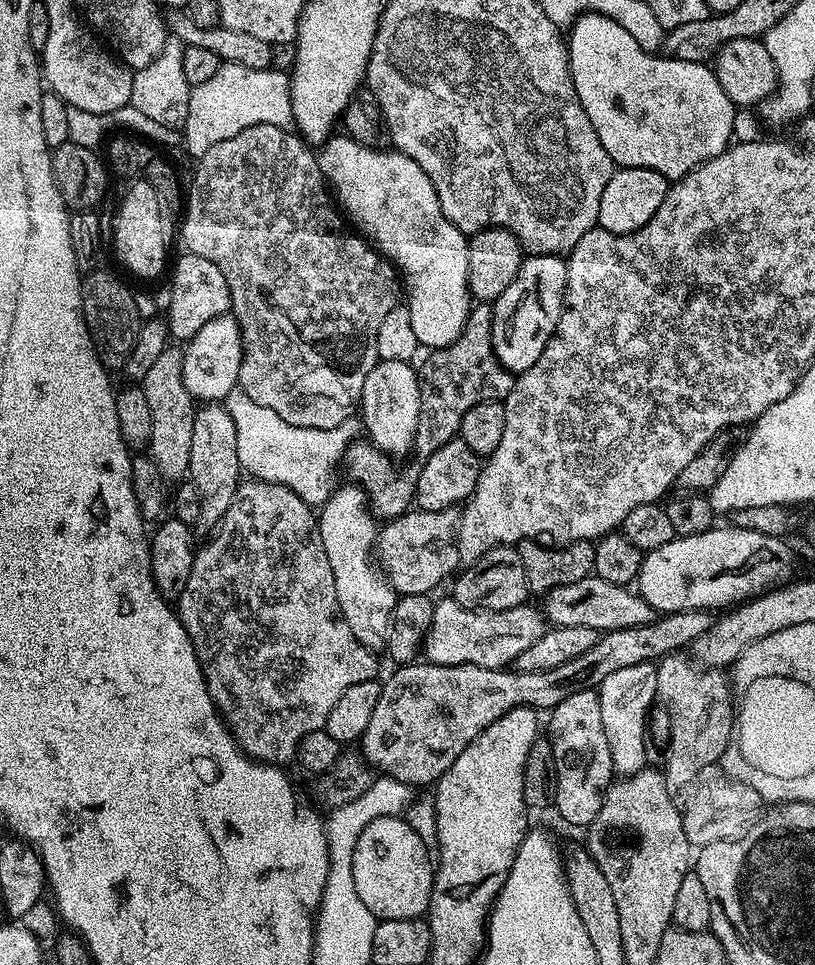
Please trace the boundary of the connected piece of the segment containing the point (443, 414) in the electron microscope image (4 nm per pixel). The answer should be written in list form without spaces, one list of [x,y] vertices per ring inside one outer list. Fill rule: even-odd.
[[[477,303],[468,311],[466,326],[454,342],[445,348],[437,348],[427,353],[424,365],[419,365],[420,378],[420,413],[416,427],[415,455],[427,458],[444,446],[446,442],[457,439],[462,426],[462,414],[470,410],[470,406],[478,406],[478,402],[487,400],[504,401],[514,386],[516,376],[494,354],[492,341],[492,304]]]

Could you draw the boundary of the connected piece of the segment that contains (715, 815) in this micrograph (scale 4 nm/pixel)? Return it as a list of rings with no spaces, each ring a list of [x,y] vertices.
[[[711,764],[706,766],[706,770],[702,770],[702,774],[698,774],[692,789],[692,797],[688,799],[688,805],[682,809],[686,838],[693,846],[703,846],[719,840],[737,840],[760,821],[765,811],[766,801],[758,794],[758,790],[754,790],[754,786],[746,786],[746,782],[738,782],[730,774],[726,774],[720,764]]]

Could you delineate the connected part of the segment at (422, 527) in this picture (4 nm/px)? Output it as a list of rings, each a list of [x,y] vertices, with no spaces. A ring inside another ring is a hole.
[[[447,508],[437,512],[409,510],[379,529],[378,564],[397,594],[427,596],[435,593],[435,588],[461,567],[460,547],[456,545],[456,527],[459,525],[460,512]]]

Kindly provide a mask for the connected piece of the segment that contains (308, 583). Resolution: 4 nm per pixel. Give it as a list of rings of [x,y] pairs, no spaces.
[[[245,479],[236,487],[236,500],[230,502],[230,510],[222,514],[222,518],[216,527],[211,529],[209,536],[212,537],[197,551],[194,566],[190,570],[190,578],[186,581],[186,590],[182,590],[180,599],[175,601],[174,607],[194,646],[214,706],[224,723],[228,725],[228,731],[232,733],[240,751],[262,764],[291,765],[302,738],[306,738],[306,734],[314,730],[323,728],[338,698],[342,698],[342,694],[346,694],[346,690],[350,690],[354,682],[377,679],[377,653],[371,648],[362,646],[362,642],[354,638],[354,630],[346,626],[344,616],[340,613],[338,594],[334,590],[334,570],[330,570],[330,558],[326,558],[326,546],[322,546],[317,513],[294,490],[288,489],[286,485],[271,484],[270,481]]]

